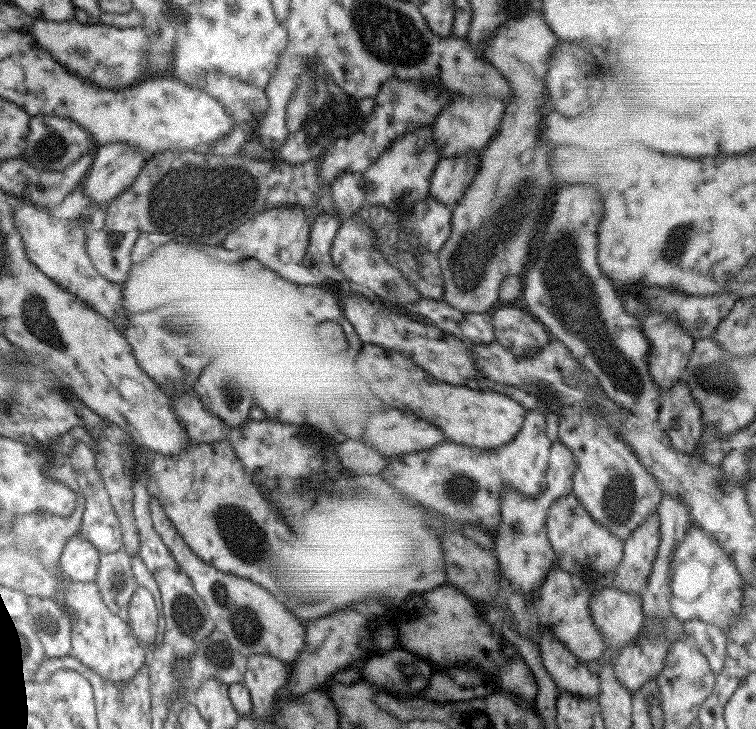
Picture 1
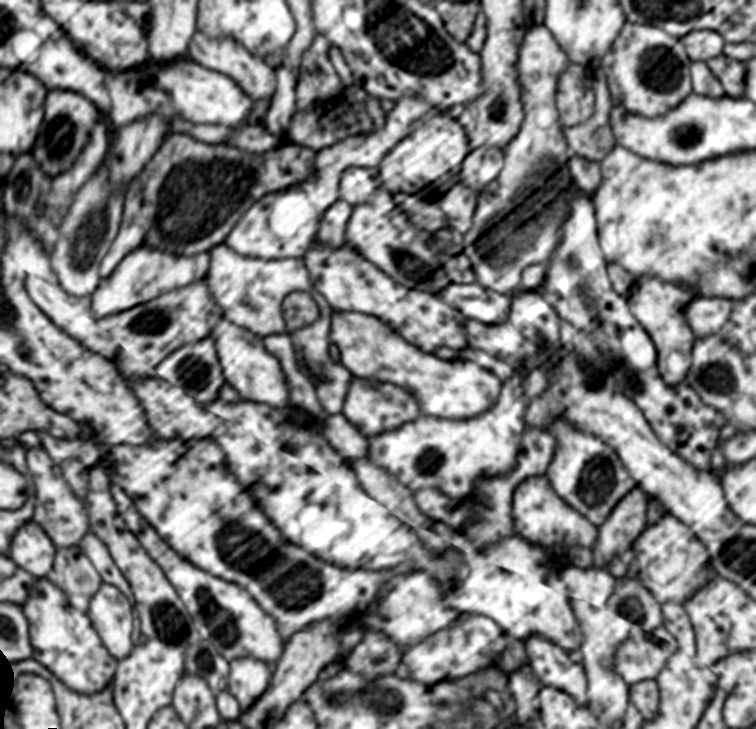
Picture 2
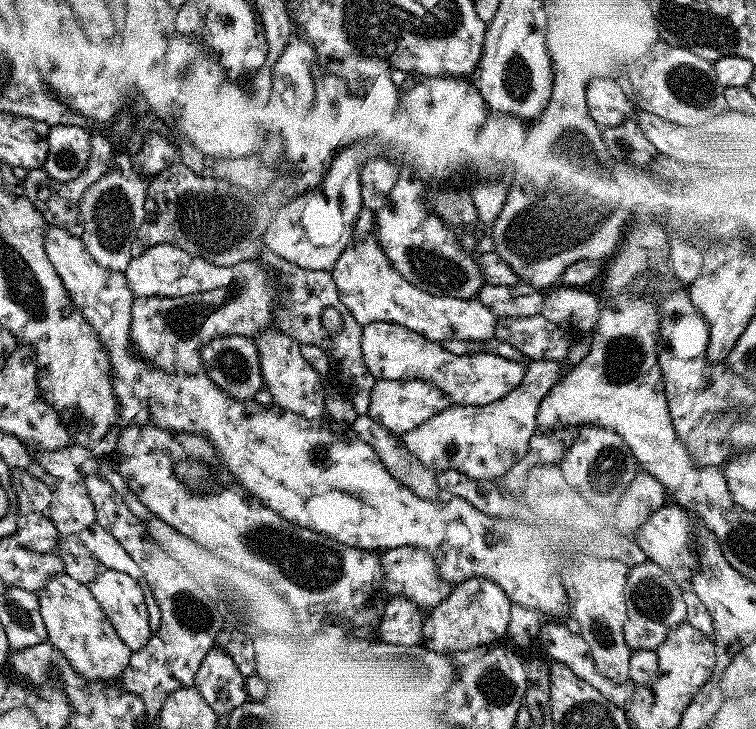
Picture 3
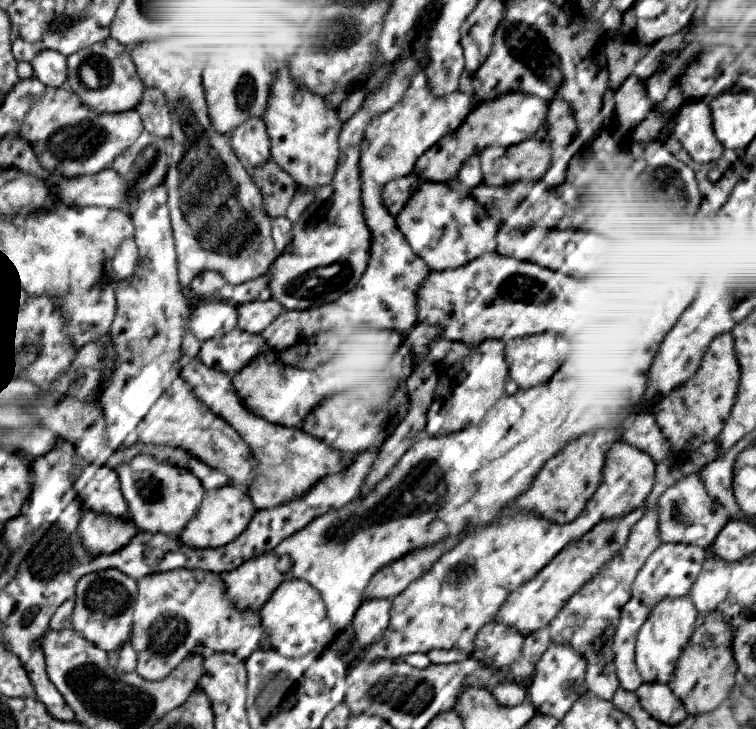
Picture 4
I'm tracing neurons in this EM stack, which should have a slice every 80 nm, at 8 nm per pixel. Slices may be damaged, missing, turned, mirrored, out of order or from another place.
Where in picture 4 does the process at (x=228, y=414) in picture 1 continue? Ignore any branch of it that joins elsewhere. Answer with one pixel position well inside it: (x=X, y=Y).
(x=532, y=360)

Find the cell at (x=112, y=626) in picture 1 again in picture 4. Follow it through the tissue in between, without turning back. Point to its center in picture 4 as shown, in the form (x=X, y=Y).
(x=706, y=673)

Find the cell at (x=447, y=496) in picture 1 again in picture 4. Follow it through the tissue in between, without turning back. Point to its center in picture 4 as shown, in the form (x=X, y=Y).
(x=290, y=463)

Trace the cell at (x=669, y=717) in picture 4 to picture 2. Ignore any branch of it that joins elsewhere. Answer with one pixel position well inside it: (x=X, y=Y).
(x=141, y=684)

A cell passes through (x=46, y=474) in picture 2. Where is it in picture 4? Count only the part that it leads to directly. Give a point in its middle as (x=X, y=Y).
(x=688, y=515)

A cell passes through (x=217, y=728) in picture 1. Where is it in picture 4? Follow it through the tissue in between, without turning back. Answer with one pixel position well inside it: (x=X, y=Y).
(x=560, y=676)

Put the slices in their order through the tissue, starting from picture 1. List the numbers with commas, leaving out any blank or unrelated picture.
1, 2, 3, 4

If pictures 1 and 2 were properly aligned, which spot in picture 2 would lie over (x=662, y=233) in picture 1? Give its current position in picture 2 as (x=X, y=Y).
(x=650, y=236)

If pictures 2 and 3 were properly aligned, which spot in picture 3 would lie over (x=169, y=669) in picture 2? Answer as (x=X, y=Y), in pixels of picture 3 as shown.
(x=190, y=653)

